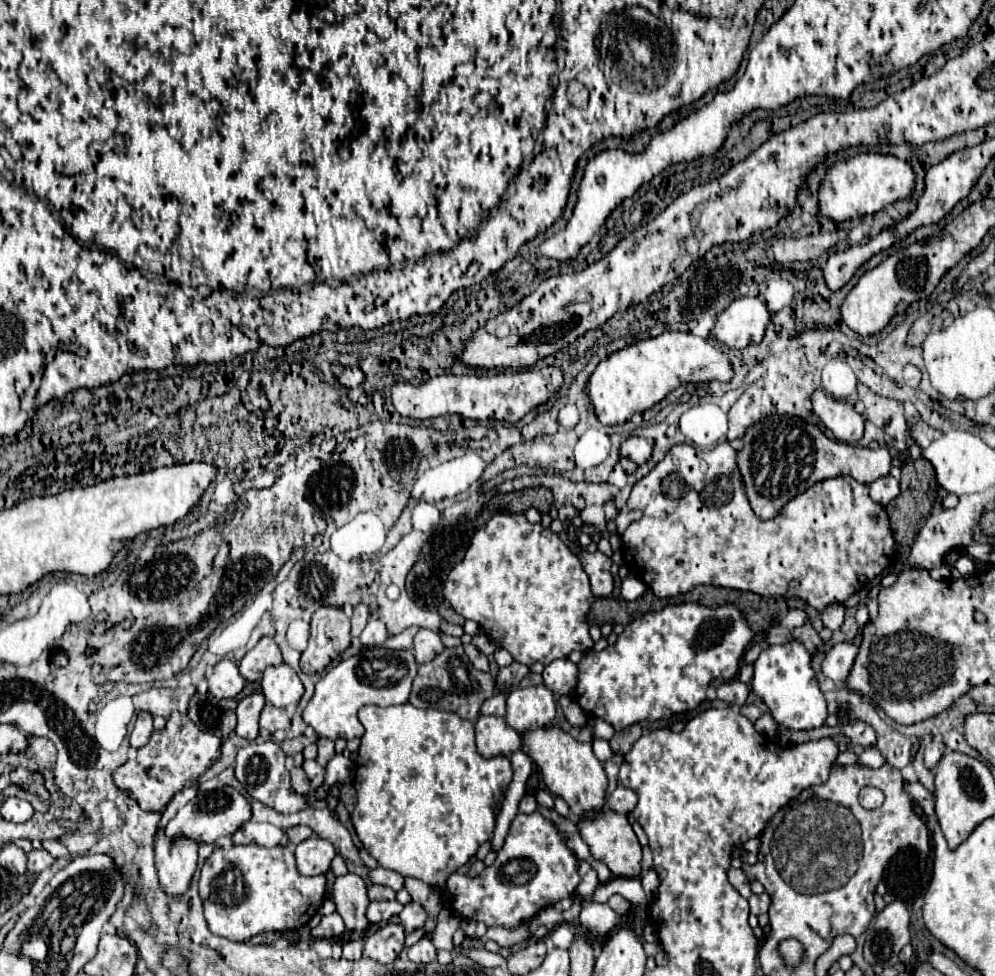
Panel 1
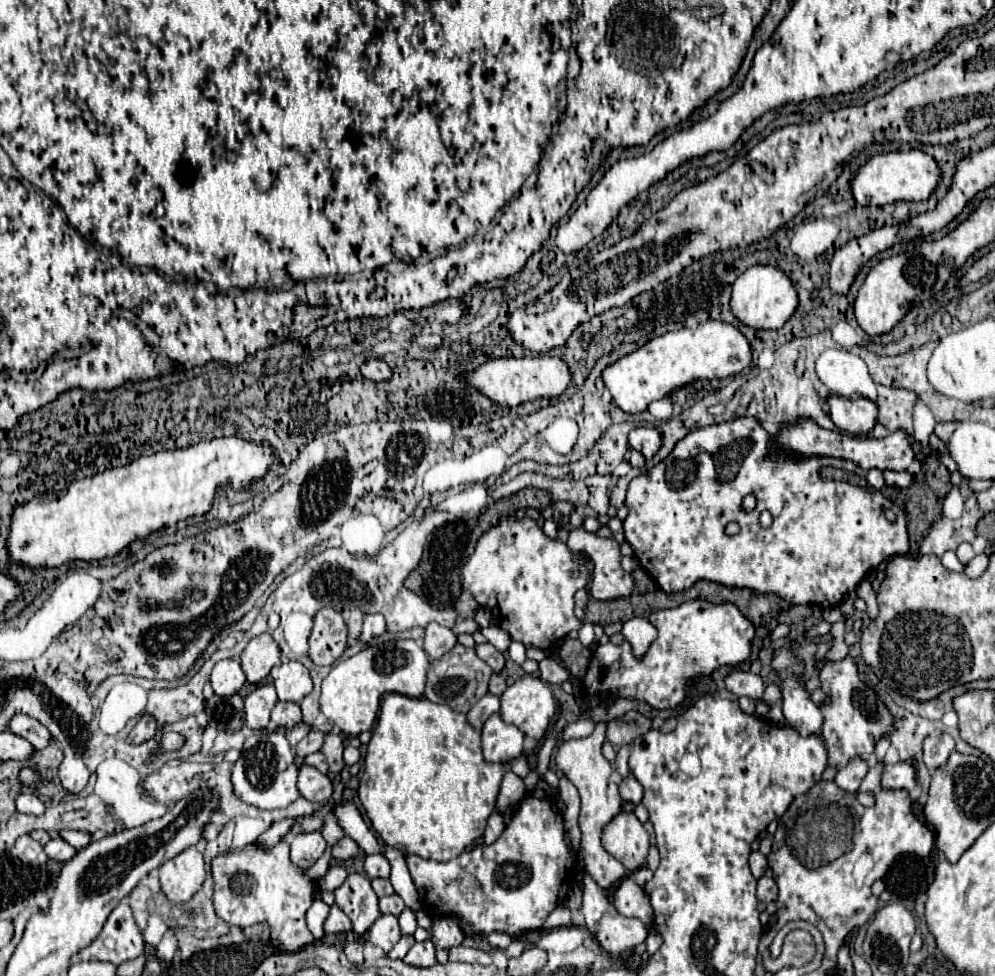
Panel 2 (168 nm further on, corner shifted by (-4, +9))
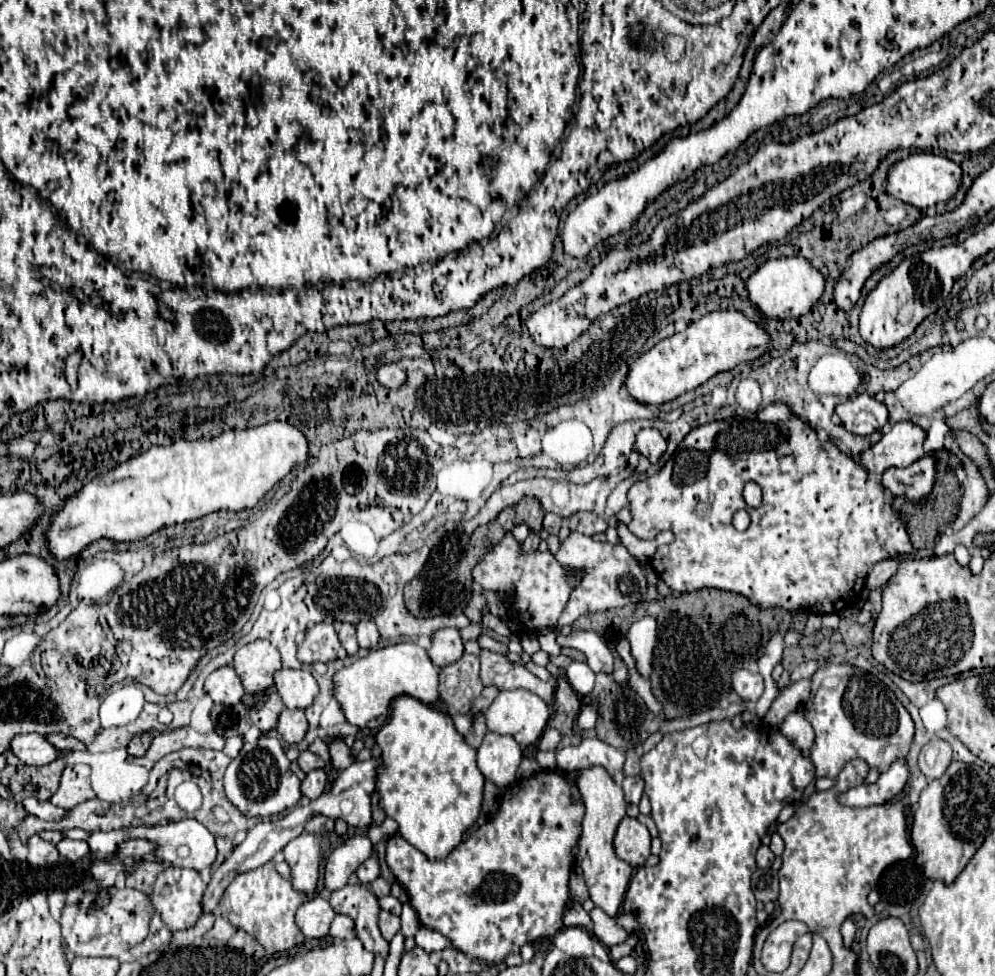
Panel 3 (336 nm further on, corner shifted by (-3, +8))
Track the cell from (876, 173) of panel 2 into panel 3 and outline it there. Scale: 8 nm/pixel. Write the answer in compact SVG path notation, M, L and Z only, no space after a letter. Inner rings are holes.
M921 152L921 154L911 154L907 158L897 160L887 170L885 192L915 208L929 208L929 206L947 202L957 192L959 184L961 184L961 168L953 160L947 160L945 156Z

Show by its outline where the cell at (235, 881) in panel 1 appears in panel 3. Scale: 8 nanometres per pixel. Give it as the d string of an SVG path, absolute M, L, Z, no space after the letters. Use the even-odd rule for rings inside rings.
M271 860L271 862L267 862L255 870L237 874L233 878L233 882L225 888L225 894L221 896L217 910L235 928L245 930L255 940L259 940L265 946L267 956L271 956L271 954L285 952L285 950L305 942L303 932L295 924L295 912L303 902L307 902L307 896L303 892L295 890L291 886L291 882L287 882L275 870L275 862Z

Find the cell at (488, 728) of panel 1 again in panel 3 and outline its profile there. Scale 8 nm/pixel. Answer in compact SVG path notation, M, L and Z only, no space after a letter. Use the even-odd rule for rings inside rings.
M487 732L477 750L479 770L499 790L509 788L517 780L515 772L521 760L523 760L523 750L515 742L515 738L501 736L497 732Z

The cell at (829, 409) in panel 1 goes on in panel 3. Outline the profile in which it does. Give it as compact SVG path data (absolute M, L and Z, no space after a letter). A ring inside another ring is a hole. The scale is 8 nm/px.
M859 394L835 408L845 430L869 436L875 430L881 430L887 424L887 408L883 402L877 402L869 394Z

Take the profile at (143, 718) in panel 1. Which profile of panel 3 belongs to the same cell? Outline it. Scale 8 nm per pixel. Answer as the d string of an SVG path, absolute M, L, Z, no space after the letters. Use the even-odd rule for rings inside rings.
M147 732L137 734L137 736L133 736L133 740L129 742L127 752L129 752L131 756L143 756L143 754L147 752L147 748L149 748L149 742L151 742L151 736L149 736Z

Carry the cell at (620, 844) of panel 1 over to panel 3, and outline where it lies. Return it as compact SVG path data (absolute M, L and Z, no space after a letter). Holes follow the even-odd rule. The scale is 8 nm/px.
M625 816L619 822L613 846L615 846L615 854L619 860L627 862L631 868L641 868L651 854L649 852L651 836L637 818Z

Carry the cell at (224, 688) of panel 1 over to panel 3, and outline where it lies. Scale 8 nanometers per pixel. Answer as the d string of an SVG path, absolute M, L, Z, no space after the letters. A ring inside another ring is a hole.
M221 666L207 676L205 692L213 698L213 702L233 706L241 700L241 696L245 694L245 688L237 672L233 670L233 666Z

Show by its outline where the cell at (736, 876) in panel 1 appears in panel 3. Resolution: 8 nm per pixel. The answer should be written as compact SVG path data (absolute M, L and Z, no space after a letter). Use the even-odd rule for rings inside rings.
M761 846L759 850L757 850L757 856L755 856L755 860L757 860L757 868L769 868L771 866L771 862L773 862L773 854L771 854L771 850L769 850L769 846Z

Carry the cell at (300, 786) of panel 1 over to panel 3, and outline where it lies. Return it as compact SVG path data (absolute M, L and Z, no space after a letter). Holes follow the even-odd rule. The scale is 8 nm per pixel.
M313 770L305 776L305 780L301 782L301 792L303 796L307 796L309 800L315 800L323 794L325 790L325 784L327 784L327 776L323 770Z

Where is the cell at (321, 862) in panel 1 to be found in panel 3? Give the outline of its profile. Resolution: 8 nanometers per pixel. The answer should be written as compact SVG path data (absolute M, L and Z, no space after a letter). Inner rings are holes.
M309 832L299 834L283 848L283 854L285 862L291 866L293 888L305 892L307 898L313 898L319 876L319 862L321 862L321 844L317 834Z

